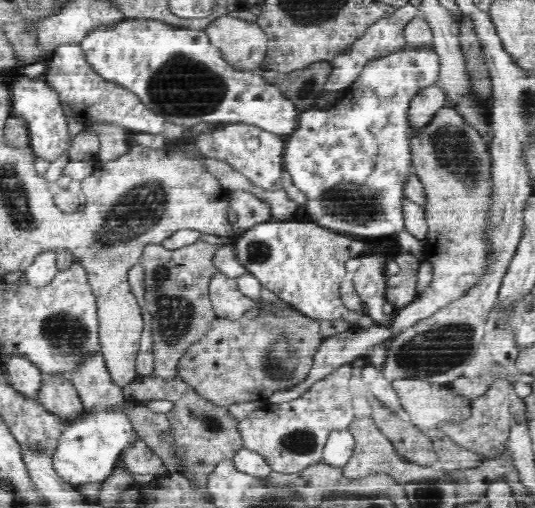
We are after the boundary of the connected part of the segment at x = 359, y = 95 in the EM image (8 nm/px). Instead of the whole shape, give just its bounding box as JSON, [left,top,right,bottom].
[285,47,439,259]

